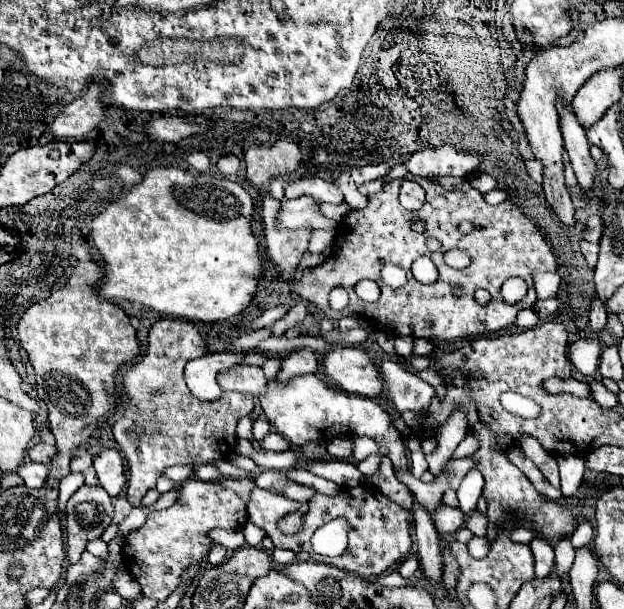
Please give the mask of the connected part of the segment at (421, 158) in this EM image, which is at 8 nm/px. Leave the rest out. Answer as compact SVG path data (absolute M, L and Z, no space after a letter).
M452 146L426 148L404 160L414 176L468 176L478 168L478 156L456 152Z

